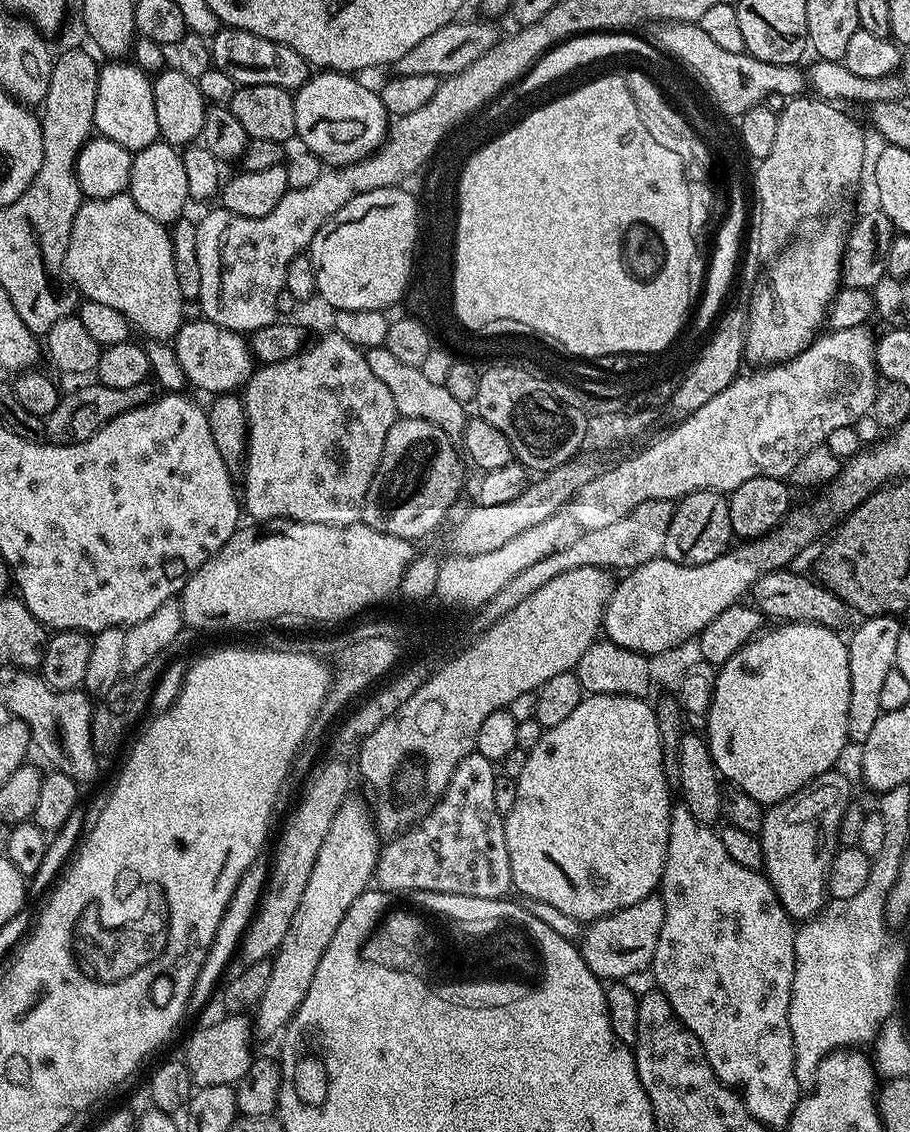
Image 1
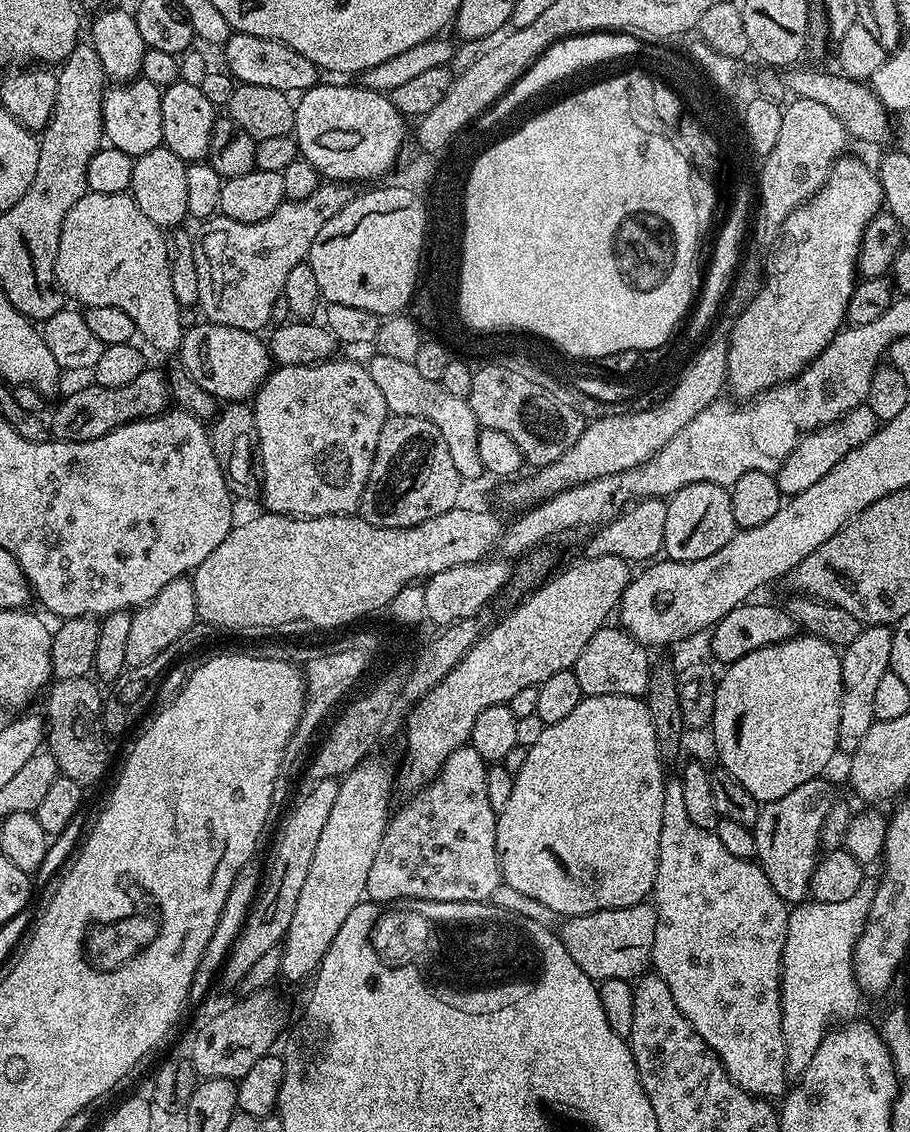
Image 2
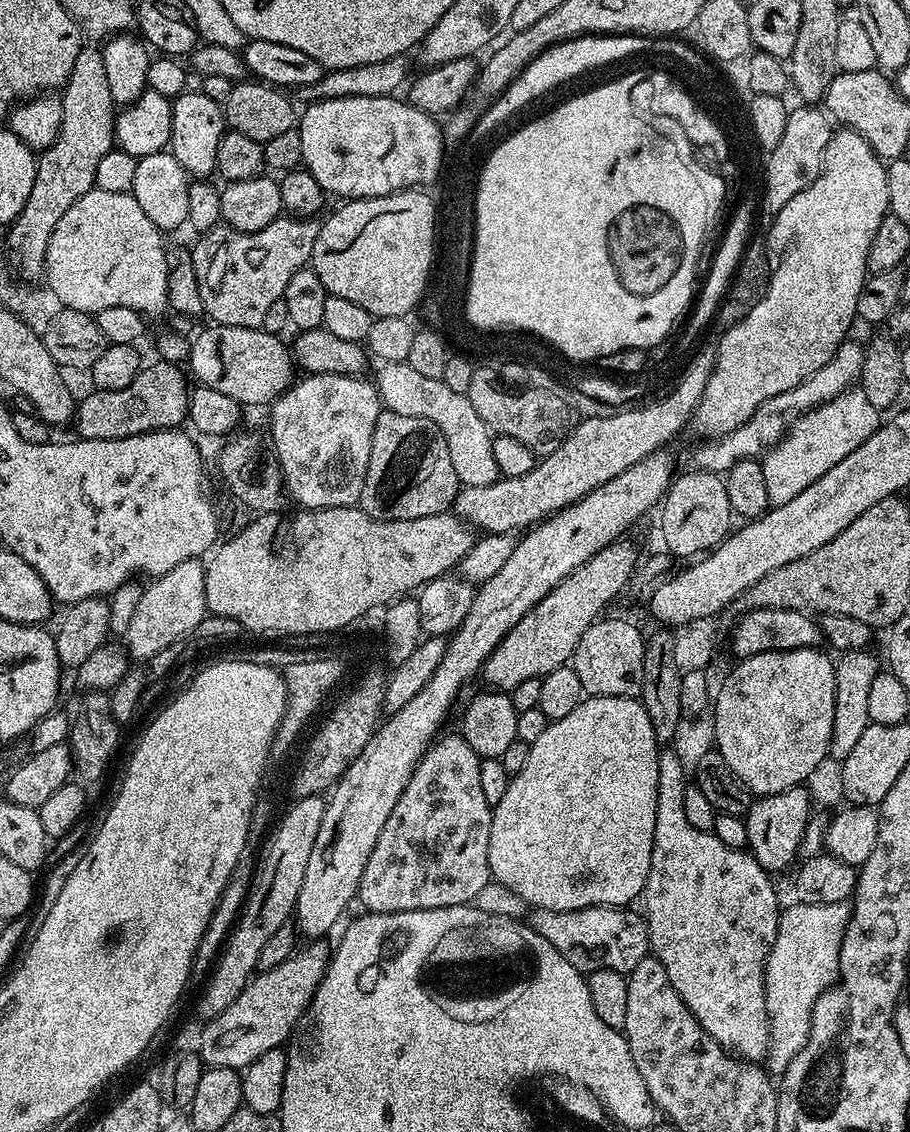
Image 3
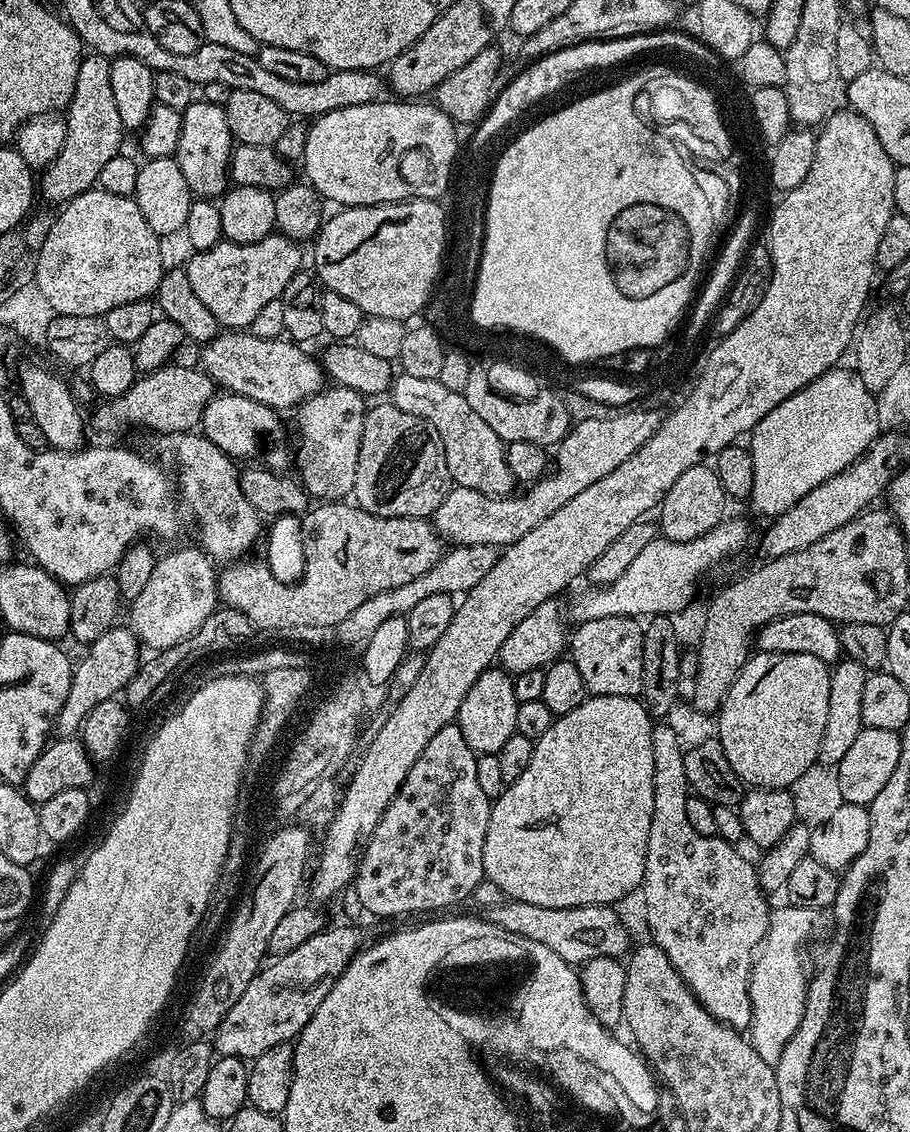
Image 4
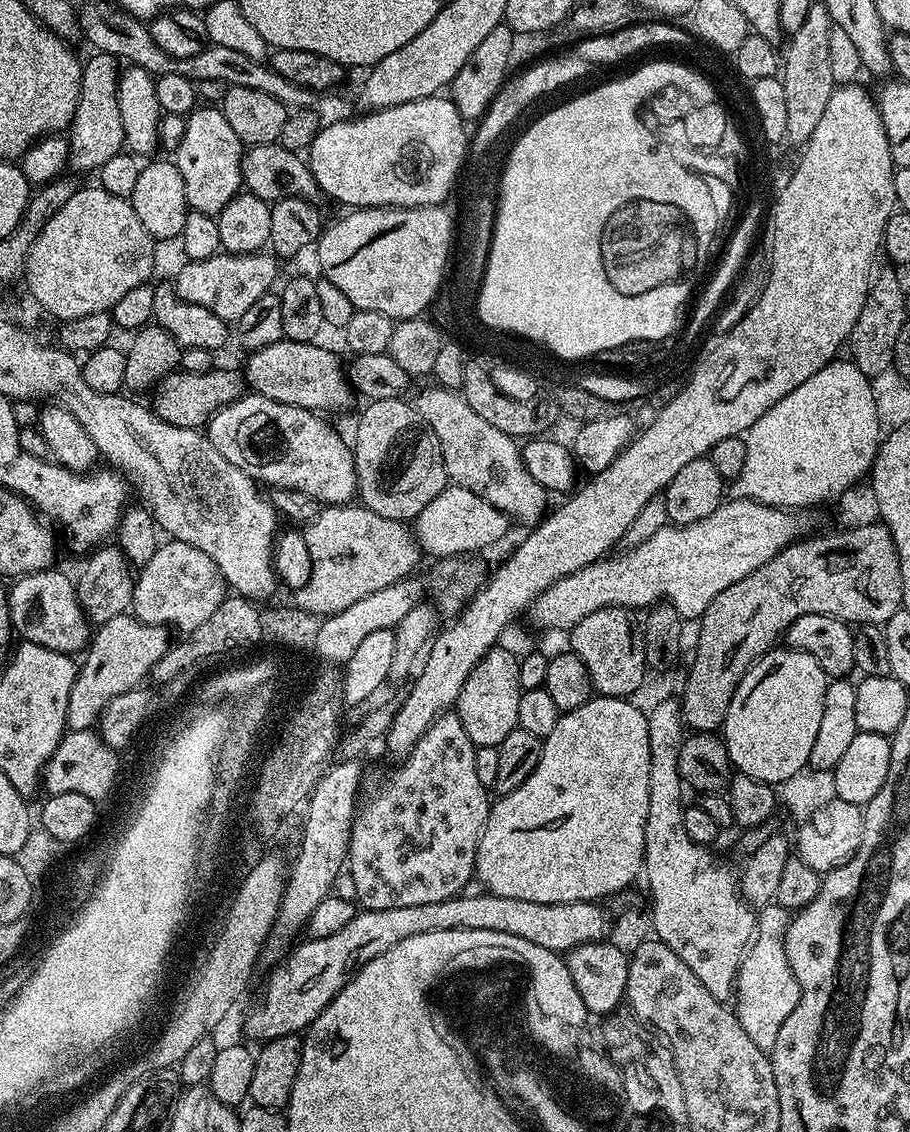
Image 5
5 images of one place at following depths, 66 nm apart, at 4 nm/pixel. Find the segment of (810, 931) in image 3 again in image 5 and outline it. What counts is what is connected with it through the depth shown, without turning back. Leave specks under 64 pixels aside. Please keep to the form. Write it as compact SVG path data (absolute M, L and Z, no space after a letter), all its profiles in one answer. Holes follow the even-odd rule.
M775 902L765 904L759 909L756 921L756 934L752 937L744 961L740 964L740 973L736 975L734 989L734 1011L740 1020L742 1030L750 1034L754 1046L771 1053L774 1042L778 1042L778 1030L798 1006L800 987L794 978L794 970L786 958L784 932L790 919L789 909Z

